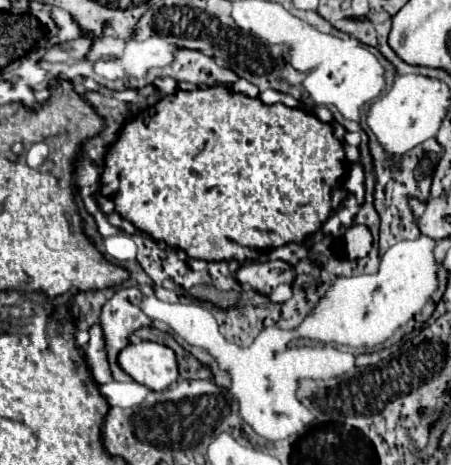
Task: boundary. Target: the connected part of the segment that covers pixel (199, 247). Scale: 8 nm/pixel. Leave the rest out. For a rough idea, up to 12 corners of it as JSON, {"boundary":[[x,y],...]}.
{"boundary":[[226,85],[124,125],[102,193],[204,261],[346,197],[330,123]]}

